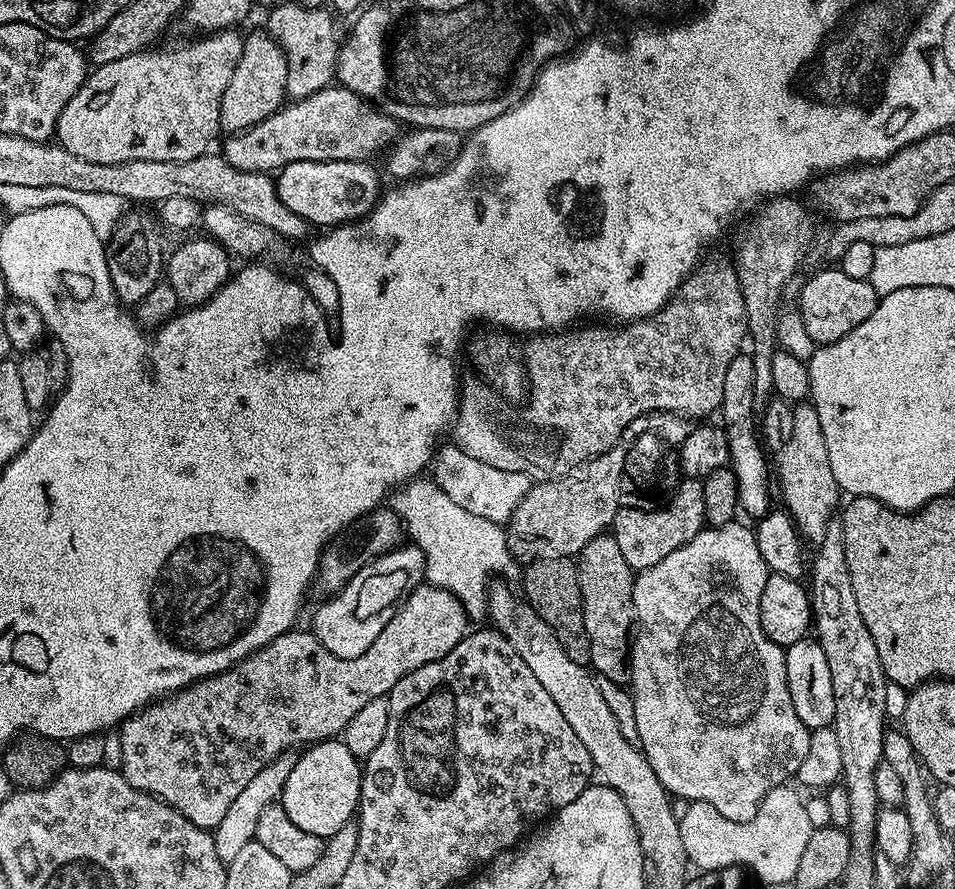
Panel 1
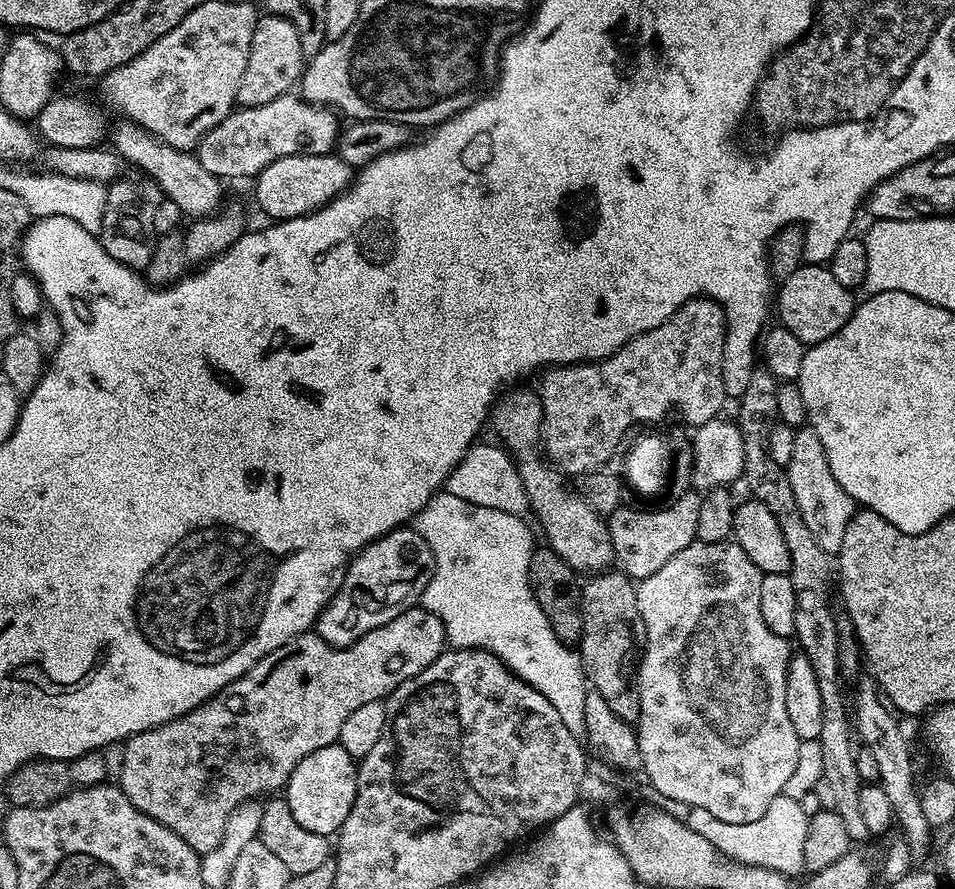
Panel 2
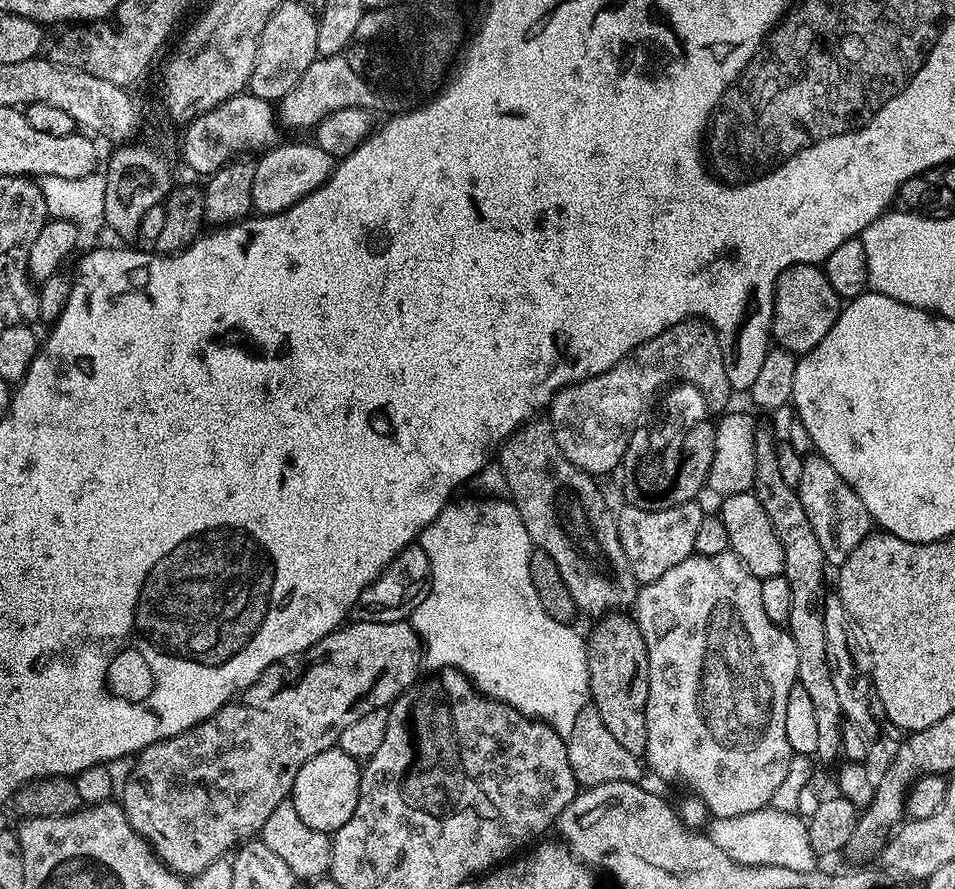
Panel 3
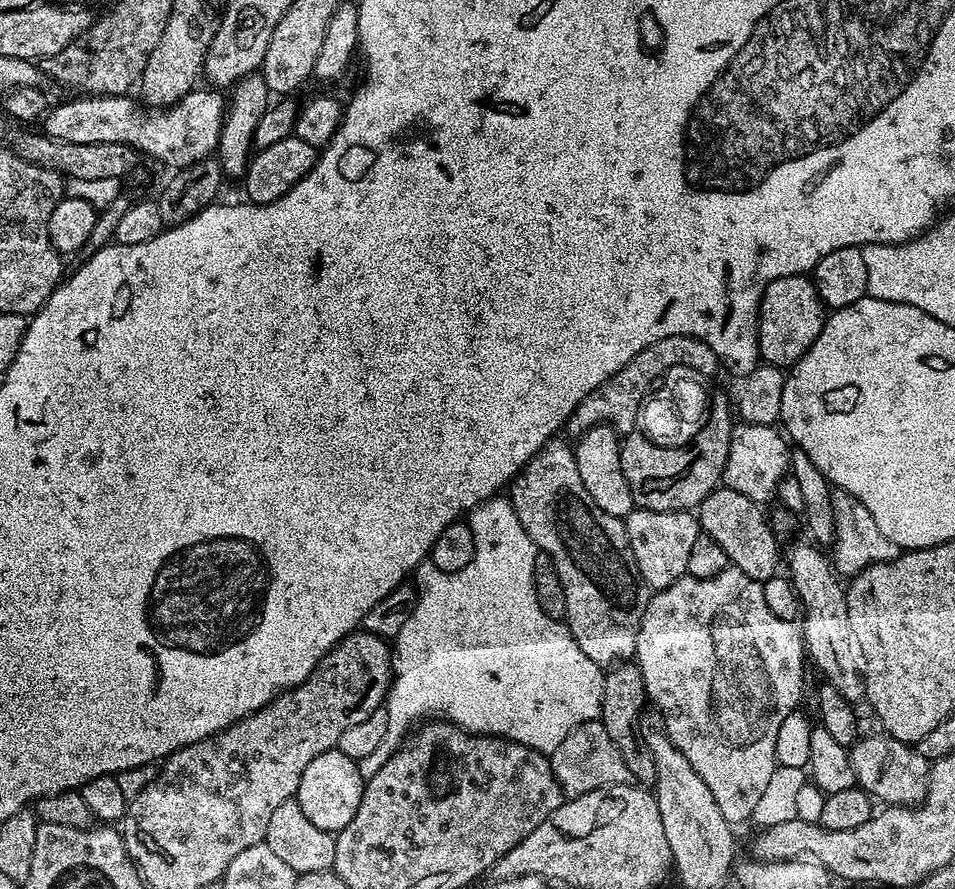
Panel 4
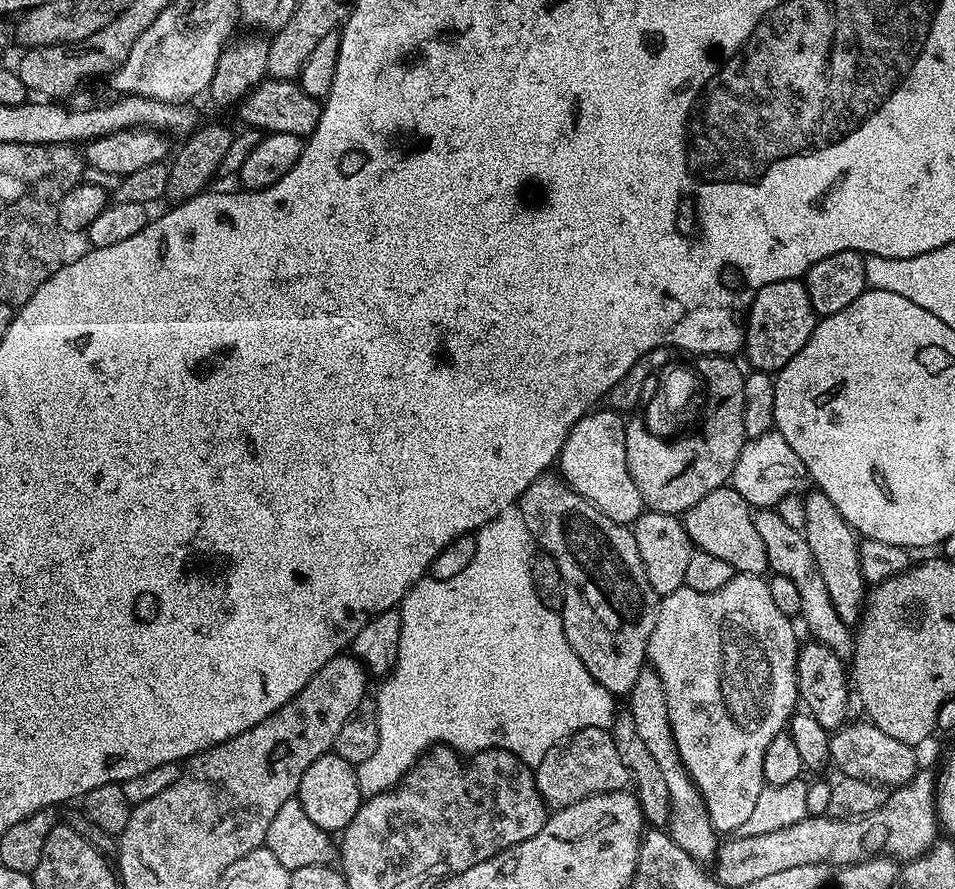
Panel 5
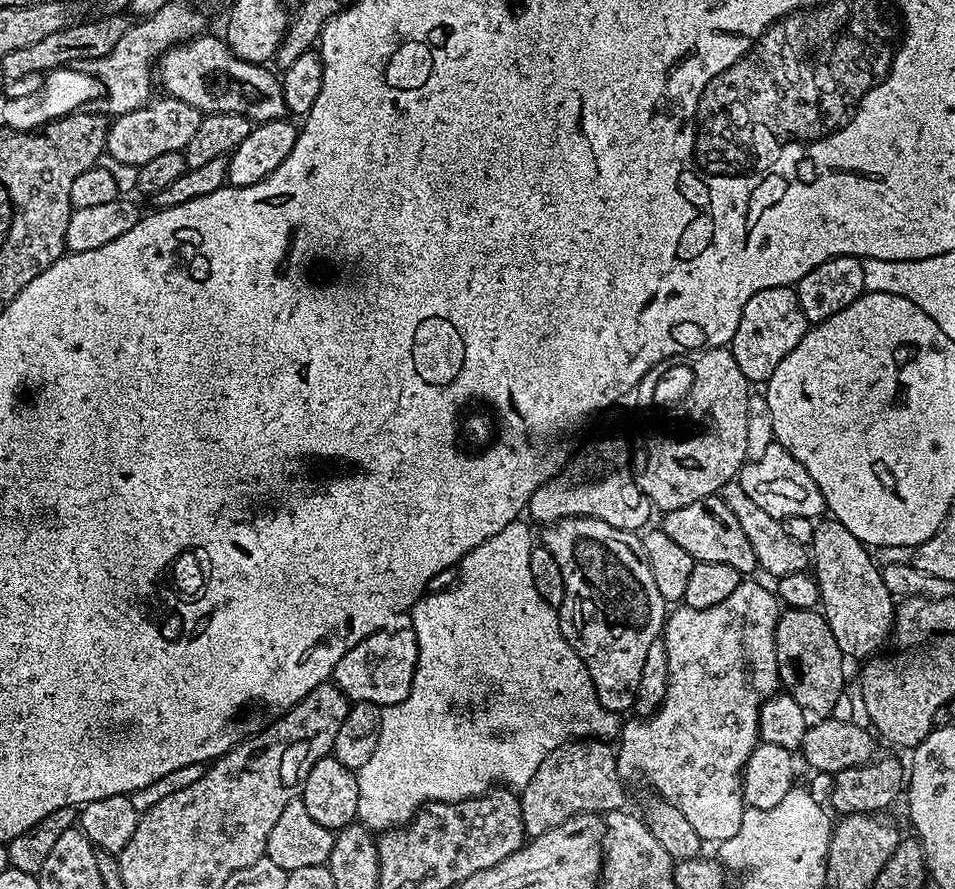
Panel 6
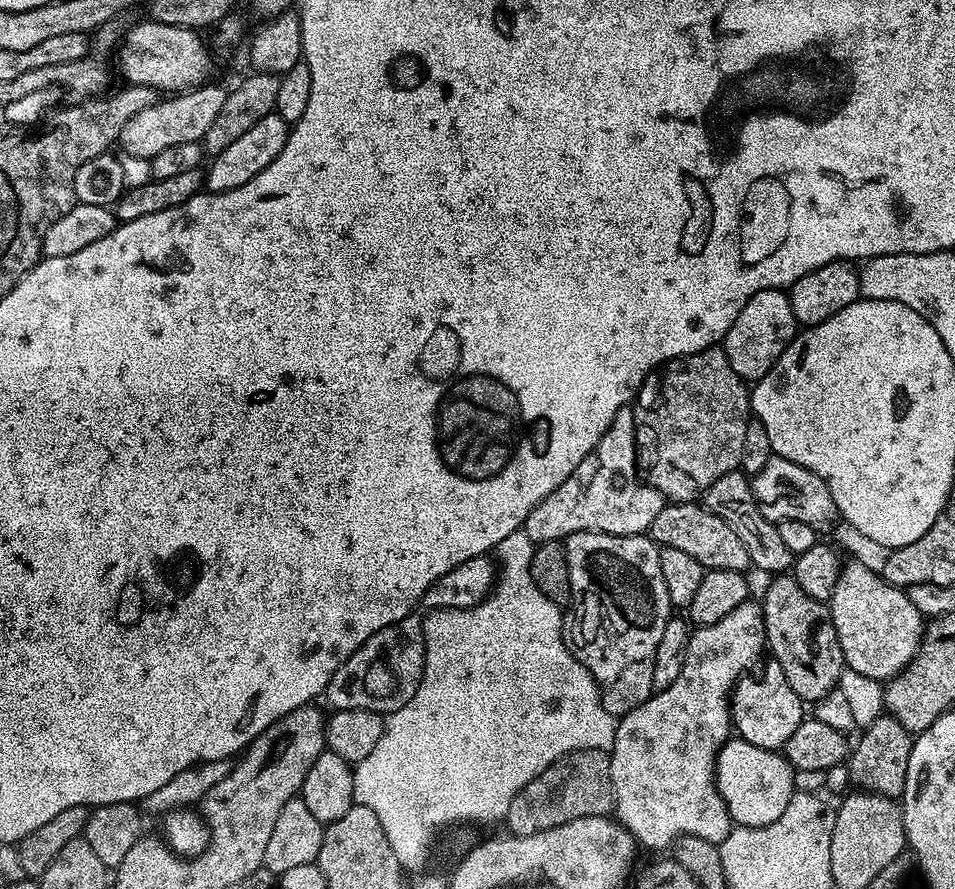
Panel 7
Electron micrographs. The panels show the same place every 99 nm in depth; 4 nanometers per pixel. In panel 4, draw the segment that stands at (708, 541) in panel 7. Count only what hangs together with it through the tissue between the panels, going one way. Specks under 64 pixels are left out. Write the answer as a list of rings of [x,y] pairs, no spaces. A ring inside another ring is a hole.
[[[727,486],[715,488],[698,509],[701,533],[714,538],[714,542],[726,550],[726,558],[731,567],[742,570],[742,574],[750,574],[750,578],[761,582],[777,575],[782,568],[782,548],[776,545],[778,536],[773,532],[764,511],[761,505],[746,498],[746,494],[738,494],[738,490]]]

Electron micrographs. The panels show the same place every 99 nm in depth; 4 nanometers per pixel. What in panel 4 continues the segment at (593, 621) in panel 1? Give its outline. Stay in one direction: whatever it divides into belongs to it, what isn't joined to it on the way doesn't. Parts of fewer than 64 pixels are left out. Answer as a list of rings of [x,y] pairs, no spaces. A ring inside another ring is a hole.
[[[621,662],[605,675],[599,721],[606,734],[610,734],[610,742],[618,746],[618,754],[626,758],[626,766],[630,766],[632,780],[640,786],[655,785],[654,758],[642,736],[642,716],[648,703],[648,691],[642,682],[642,670],[636,663]]]

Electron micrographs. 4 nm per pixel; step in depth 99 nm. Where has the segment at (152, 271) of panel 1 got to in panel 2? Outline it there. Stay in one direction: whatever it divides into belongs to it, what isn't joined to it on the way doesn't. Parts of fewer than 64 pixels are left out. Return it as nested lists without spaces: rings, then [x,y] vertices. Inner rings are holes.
[[[136,170],[132,173],[134,173],[132,180],[121,178],[113,180],[111,184],[107,185],[106,214],[102,218],[102,230],[98,234],[98,239],[106,250],[106,254],[110,254],[110,258],[122,262],[122,266],[126,266],[127,268],[144,270],[151,262],[151,255],[154,254],[158,239],[154,226],[155,208],[166,197],[159,185],[154,180],[146,178],[144,172]]]

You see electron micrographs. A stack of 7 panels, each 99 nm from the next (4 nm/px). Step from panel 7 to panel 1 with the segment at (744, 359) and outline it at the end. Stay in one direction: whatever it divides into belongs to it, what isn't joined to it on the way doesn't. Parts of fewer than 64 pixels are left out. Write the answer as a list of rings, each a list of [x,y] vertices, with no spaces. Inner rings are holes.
[[[832,266],[805,282],[804,289],[800,292],[798,310],[802,314],[802,322],[806,322],[810,338],[814,338],[819,346],[838,342],[838,338],[850,334],[854,326],[862,326],[862,322],[866,322],[866,318],[874,314],[877,299],[870,281],[850,278],[847,274],[842,274],[839,267]]]

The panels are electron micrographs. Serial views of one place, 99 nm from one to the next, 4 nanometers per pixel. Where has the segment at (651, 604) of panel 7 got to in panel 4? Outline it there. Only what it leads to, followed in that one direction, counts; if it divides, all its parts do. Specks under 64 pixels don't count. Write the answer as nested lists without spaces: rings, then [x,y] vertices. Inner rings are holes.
[[[560,438],[548,440],[512,481],[510,499],[526,534],[530,534],[537,549],[545,552],[558,570],[558,578],[566,594],[566,623],[582,654],[586,654],[590,662],[601,666],[631,661],[636,655],[638,630],[646,614],[650,589],[638,570],[638,562],[634,562],[634,550],[630,550],[625,521],[606,514],[606,510],[590,498],[590,490],[586,490],[582,474],[578,474],[573,447],[560,441]]]

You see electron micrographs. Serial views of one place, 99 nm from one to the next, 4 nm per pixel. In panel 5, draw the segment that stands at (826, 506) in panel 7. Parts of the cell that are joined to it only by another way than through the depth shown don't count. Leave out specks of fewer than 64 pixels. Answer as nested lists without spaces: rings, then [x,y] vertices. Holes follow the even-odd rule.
[[[773,430],[744,441],[730,484],[738,490],[738,494],[742,494],[742,498],[746,498],[753,509],[759,510],[776,506],[779,500],[786,499],[792,491],[803,493],[807,480],[808,472],[802,466],[802,458],[790,450],[786,438],[782,438],[780,432]]]

